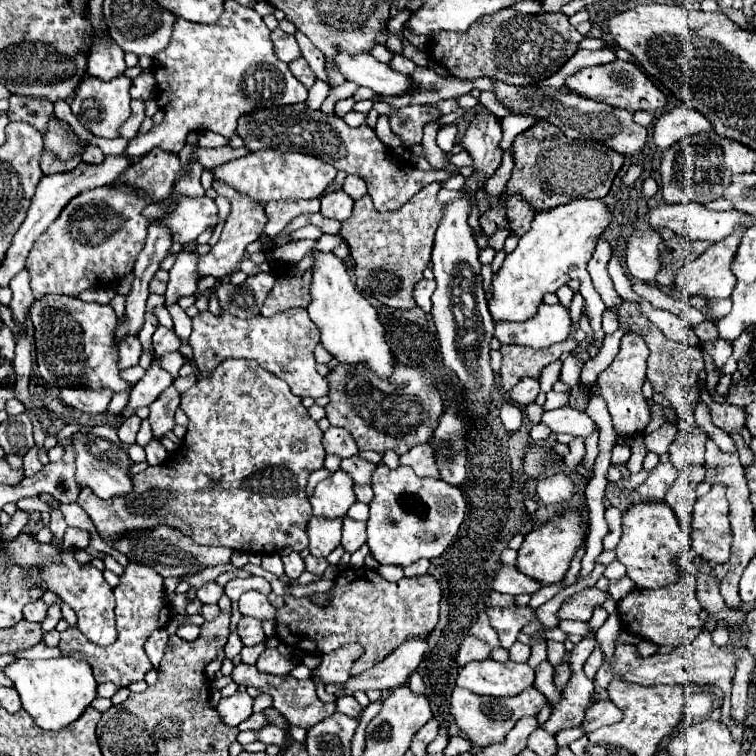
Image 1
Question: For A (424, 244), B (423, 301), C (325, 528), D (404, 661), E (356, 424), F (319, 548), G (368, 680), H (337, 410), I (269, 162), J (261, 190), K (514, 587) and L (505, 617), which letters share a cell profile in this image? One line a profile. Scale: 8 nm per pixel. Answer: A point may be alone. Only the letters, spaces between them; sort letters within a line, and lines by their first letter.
A
B
C F
D G
E H
I J
K
L

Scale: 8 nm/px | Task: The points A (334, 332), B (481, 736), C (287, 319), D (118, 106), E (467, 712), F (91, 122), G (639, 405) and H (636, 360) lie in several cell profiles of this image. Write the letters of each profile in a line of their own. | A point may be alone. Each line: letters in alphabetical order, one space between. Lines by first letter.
A
B E
C
D F
G H

